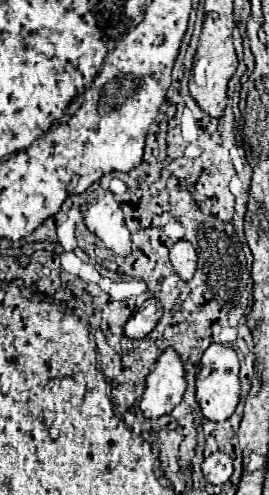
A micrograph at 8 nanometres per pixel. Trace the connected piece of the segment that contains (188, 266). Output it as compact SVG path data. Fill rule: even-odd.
M176 242L170 248L170 264L174 266L174 272L182 278L182 280L190 280L196 272L196 252L194 246L190 242Z

